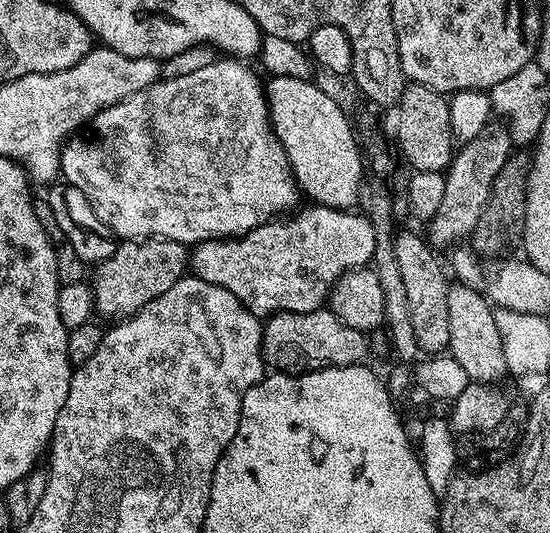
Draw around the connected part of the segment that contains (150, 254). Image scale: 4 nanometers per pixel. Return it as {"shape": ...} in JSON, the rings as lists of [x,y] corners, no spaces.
{"shape":[[[126,239],[115,248],[111,257],[104,259],[93,270],[94,281],[92,288],[94,290],[94,308],[97,316],[111,317],[111,322],[117,323],[124,321],[133,313],[140,312],[145,305],[152,303],[168,287],[176,284],[188,269],[188,249],[187,246],[181,245],[179,241],[163,241],[161,239]]]}

